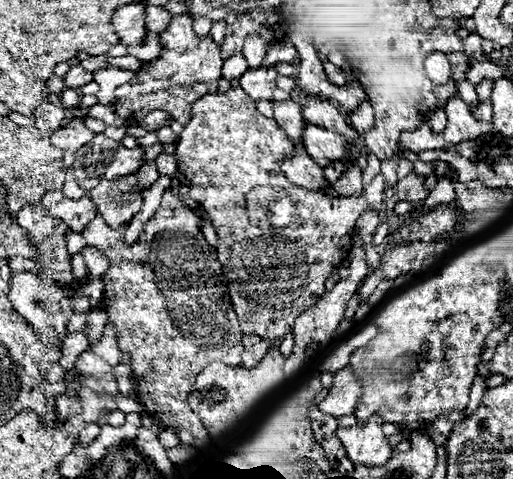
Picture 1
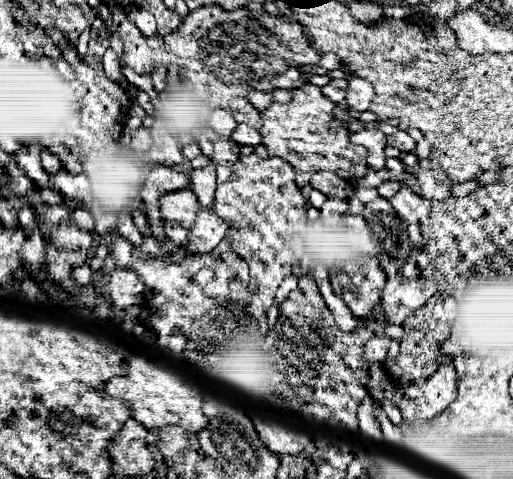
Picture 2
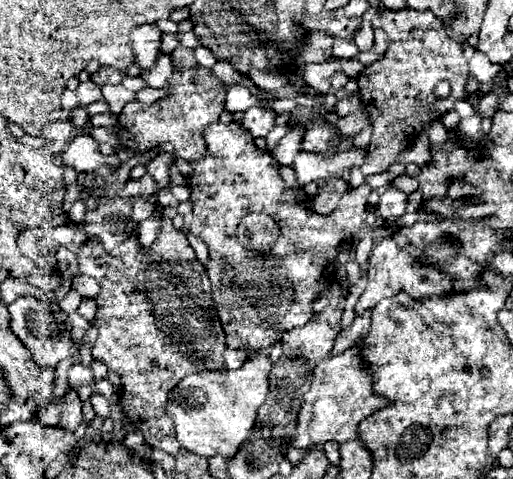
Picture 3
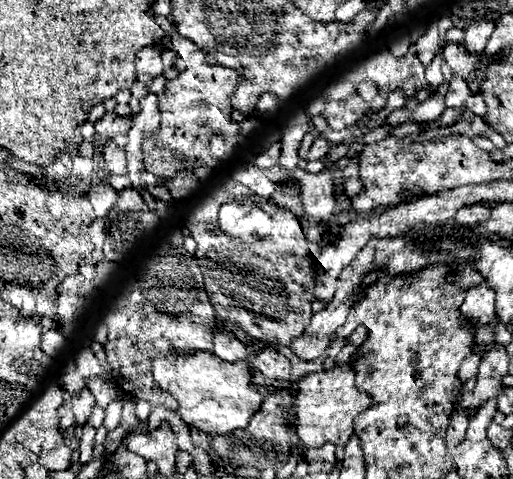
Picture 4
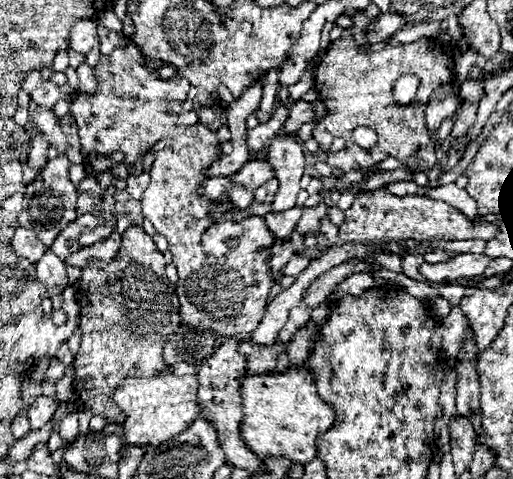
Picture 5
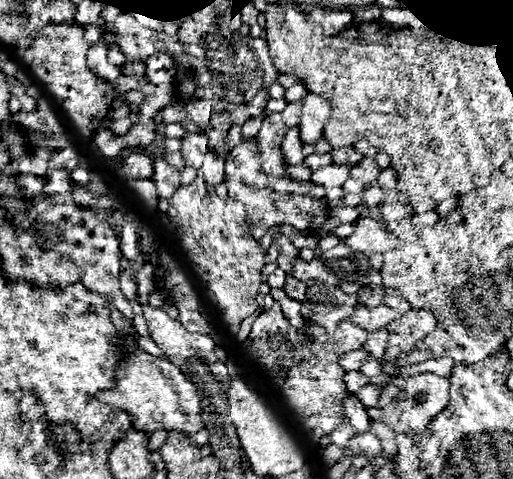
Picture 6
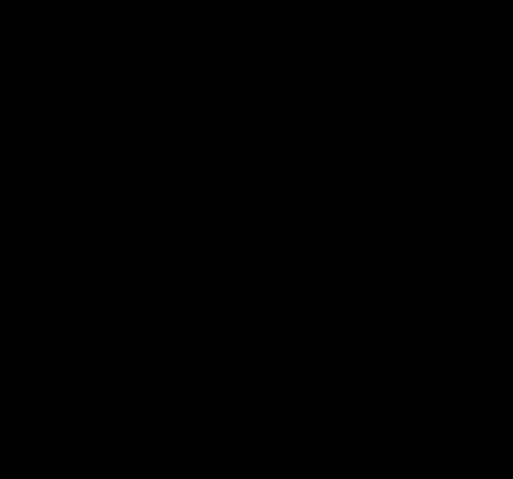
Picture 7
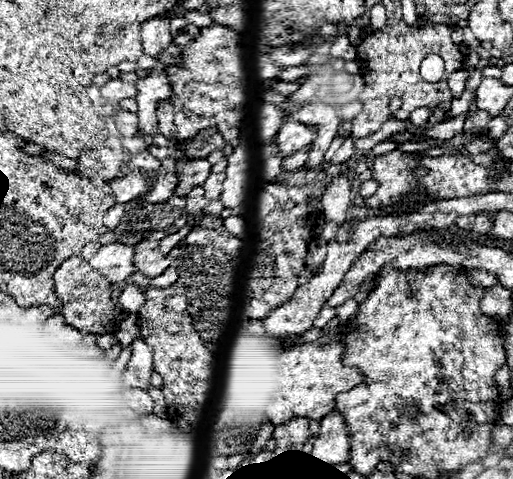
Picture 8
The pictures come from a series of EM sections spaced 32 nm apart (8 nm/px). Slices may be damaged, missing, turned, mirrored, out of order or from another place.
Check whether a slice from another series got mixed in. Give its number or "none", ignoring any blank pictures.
none

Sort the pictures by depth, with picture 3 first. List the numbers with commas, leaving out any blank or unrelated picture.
3, 6, 1, 2, 8, 4, 5

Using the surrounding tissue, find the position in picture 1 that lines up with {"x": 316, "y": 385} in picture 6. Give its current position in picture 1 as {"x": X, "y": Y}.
{"x": 127, "y": 296}

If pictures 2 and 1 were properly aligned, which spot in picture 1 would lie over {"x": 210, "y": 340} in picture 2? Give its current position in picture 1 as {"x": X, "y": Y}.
{"x": 284, "y": 270}

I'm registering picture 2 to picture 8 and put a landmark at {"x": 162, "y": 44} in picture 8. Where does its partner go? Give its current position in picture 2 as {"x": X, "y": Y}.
{"x": 355, "y": 100}

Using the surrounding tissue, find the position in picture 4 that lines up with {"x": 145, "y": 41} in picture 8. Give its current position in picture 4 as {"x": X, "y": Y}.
{"x": 141, "y": 71}

